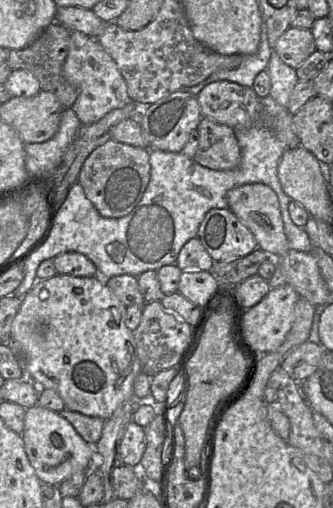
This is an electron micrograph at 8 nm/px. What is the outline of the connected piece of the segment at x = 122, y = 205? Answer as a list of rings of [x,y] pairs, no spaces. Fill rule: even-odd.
[[[110,139],[85,160],[79,183],[99,214],[106,218],[128,215],[141,200],[150,180],[150,151]]]

